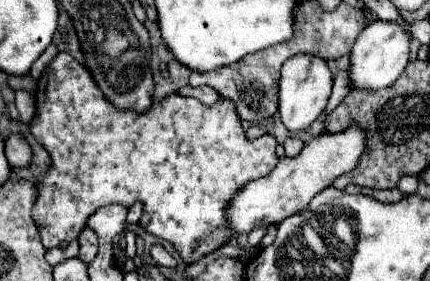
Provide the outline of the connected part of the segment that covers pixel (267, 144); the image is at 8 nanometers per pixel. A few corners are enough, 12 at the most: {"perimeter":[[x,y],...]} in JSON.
{"perimeter":[[60,52],[36,88],[44,248],[100,206],[194,264],[270,174],[232,100],[114,108]]}

